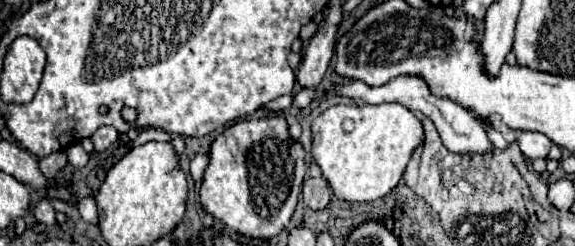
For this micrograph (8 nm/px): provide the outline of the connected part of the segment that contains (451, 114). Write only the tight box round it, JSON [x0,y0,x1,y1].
[335,75,491,153]

